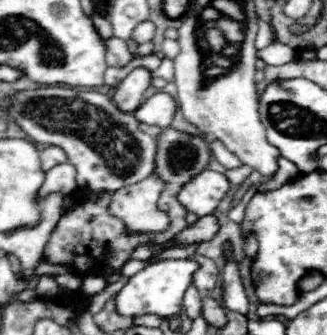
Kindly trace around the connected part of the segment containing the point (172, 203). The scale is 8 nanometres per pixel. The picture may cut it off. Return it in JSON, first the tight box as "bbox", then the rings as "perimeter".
{"bbox":[150,129,212,245],"perimeter":[[[164,129],[160,135],[158,135],[158,151],[156,151],[156,167],[154,167],[154,175],[158,175],[162,181],[164,181],[164,189],[162,189],[162,195],[160,195],[160,201],[158,205],[162,207],[162,211],[166,211],[172,219],[172,225],[166,233],[160,233],[156,237],[150,237],[150,243],[152,245],[164,245],[168,243],[170,239],[174,239],[180,231],[184,231],[188,227],[186,223],[186,209],[178,203],[178,193],[180,189],[192,181],[198,173],[202,173],[208,163],[210,163],[210,157],[212,157],[212,149],[210,149],[210,143],[204,141],[202,137],[194,137],[194,135],[188,135],[184,131],[178,131],[178,129]]]}

